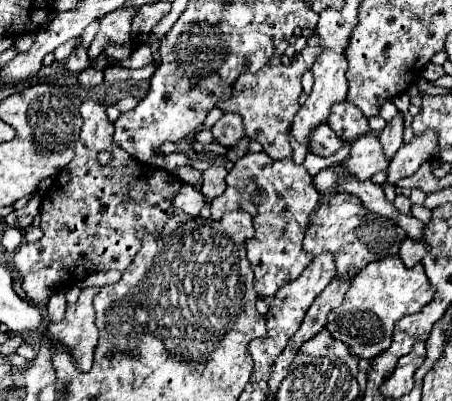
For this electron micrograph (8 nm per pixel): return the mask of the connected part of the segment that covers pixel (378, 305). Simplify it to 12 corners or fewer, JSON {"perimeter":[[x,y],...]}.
{"perimeter":[[367,264],[327,330],[361,358],[391,346],[397,320],[431,302],[423,264]]}

